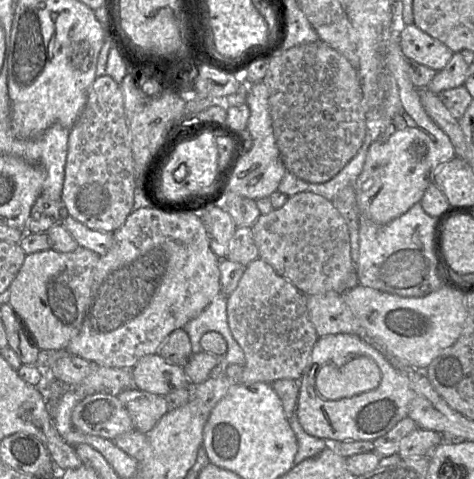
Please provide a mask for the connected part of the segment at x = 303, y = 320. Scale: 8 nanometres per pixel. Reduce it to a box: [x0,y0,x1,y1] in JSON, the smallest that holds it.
[191,257,319,418]

